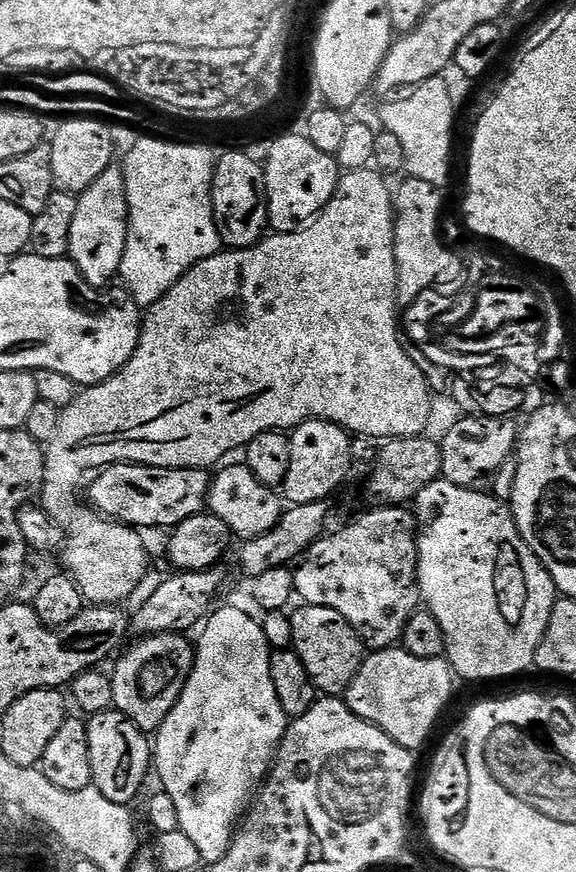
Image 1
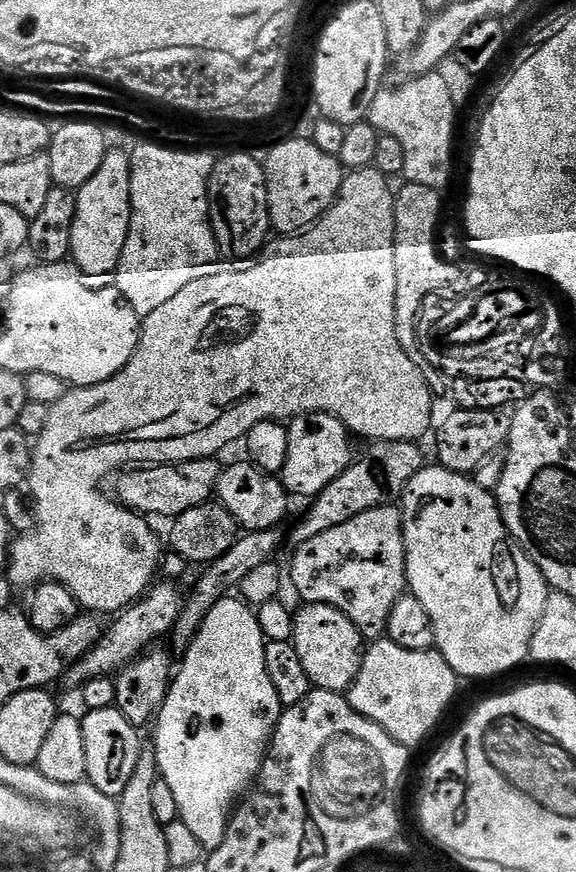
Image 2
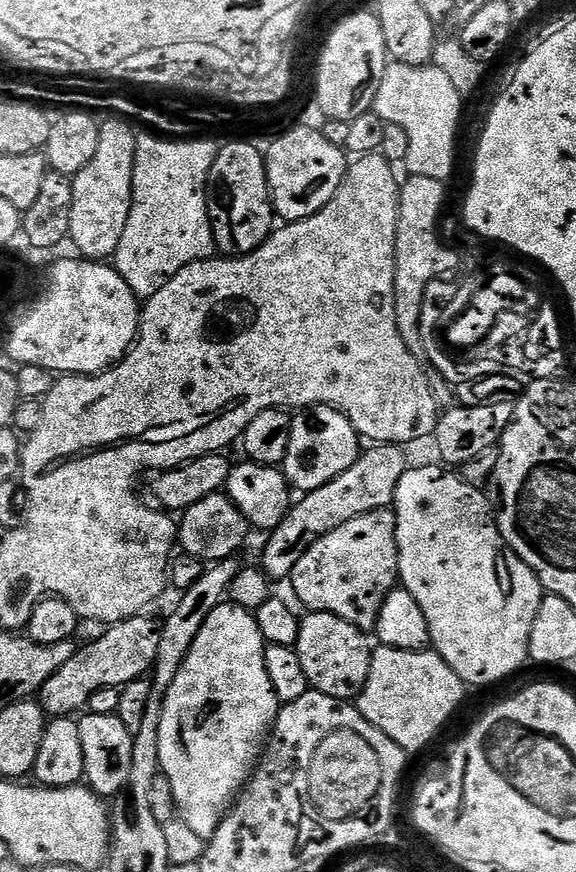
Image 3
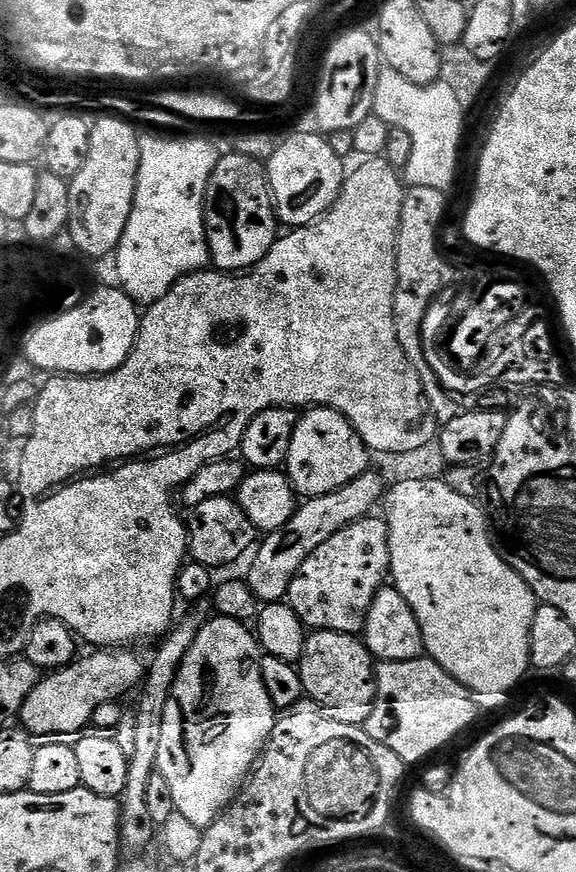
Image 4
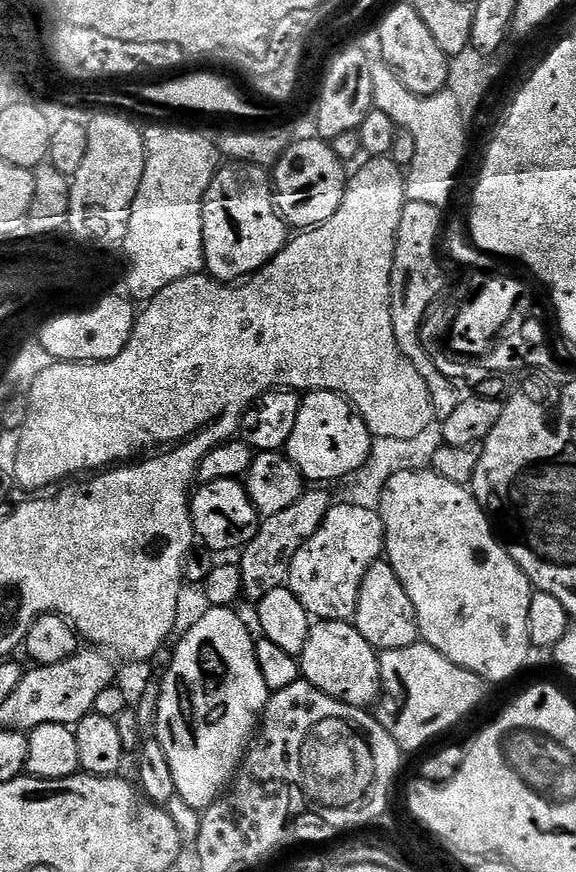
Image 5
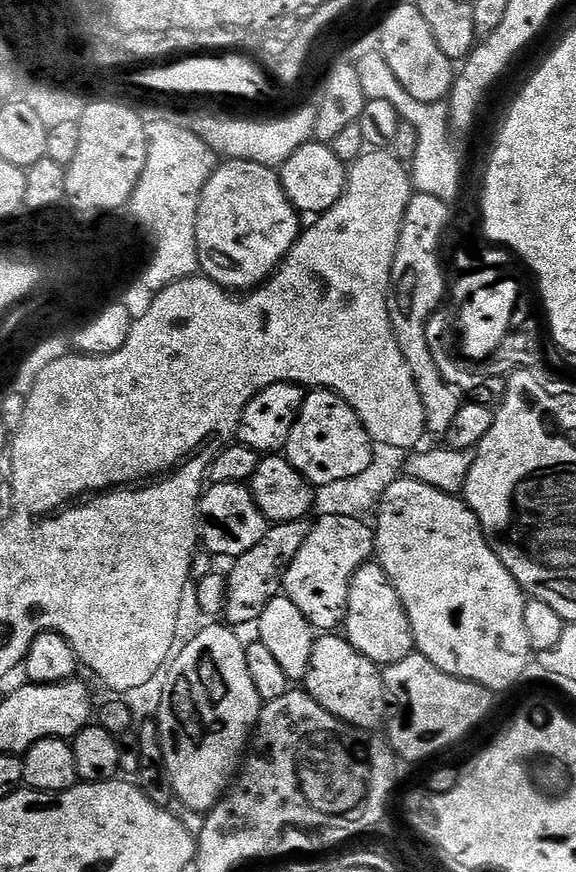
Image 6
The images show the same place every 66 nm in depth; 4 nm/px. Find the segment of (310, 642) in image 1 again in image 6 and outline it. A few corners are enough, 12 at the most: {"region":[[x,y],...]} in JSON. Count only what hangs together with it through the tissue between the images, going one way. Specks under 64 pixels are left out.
{"region":[[320,634],[306,691],[349,724],[384,712],[381,669]]}

